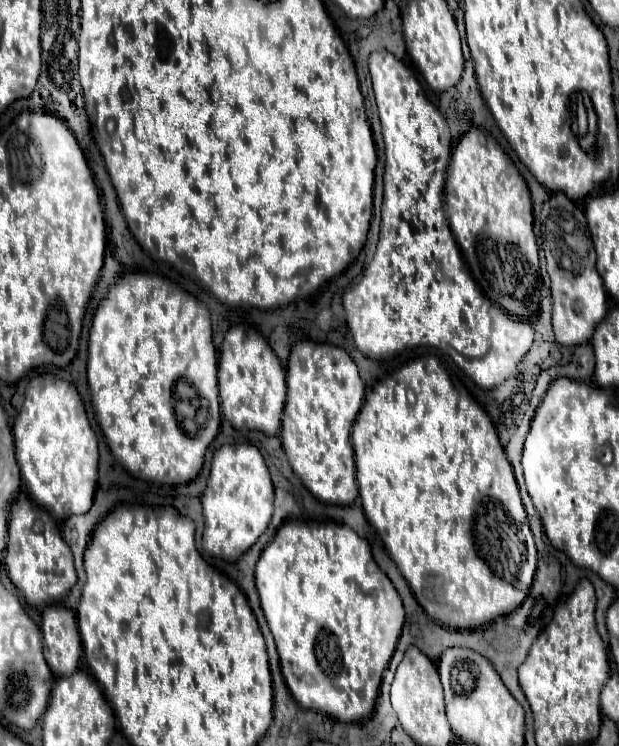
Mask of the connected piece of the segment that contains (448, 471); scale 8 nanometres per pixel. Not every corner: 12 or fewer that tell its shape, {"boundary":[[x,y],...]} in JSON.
{"boundary":[[437,357],[354,422],[360,502],[448,630],[536,546],[488,414]]}

